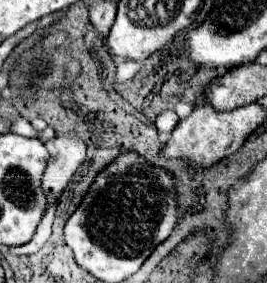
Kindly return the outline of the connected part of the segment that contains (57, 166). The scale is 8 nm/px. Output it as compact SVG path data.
M68 133L50 139L46 143L46 149L50 153L50 159L42 177L42 189L46 193L48 205L52 205L68 185L76 167L80 167L84 161L84 143L80 143L74 133Z

